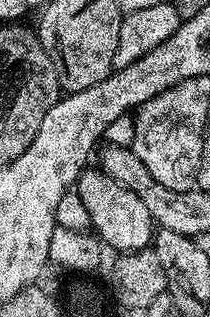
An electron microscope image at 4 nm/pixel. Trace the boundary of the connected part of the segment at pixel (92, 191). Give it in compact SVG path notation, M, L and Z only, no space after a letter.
M85 169L79 175L77 190L81 201L89 209L91 227L101 233L101 239L108 248L111 247L115 253L126 253L129 251L145 251L153 243L153 220L149 209L141 202L141 197L125 185L113 181L102 169L96 170L96 175L91 169Z

